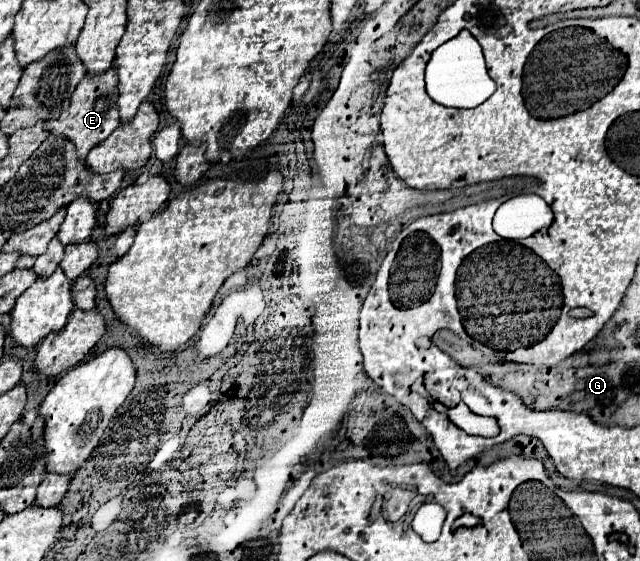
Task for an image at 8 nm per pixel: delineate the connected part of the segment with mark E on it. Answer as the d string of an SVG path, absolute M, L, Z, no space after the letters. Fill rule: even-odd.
M115 66L111 70L107 70L103 76L85 76L77 90L71 96L71 106L67 112L63 112L63 116L59 116L57 120L47 122L47 132L53 136L63 136L67 140L71 140L77 148L77 158L81 162L85 162L89 150L93 146L97 146L99 142L103 142L117 126L119 126L119 110L117 110L117 76L115 76Z

